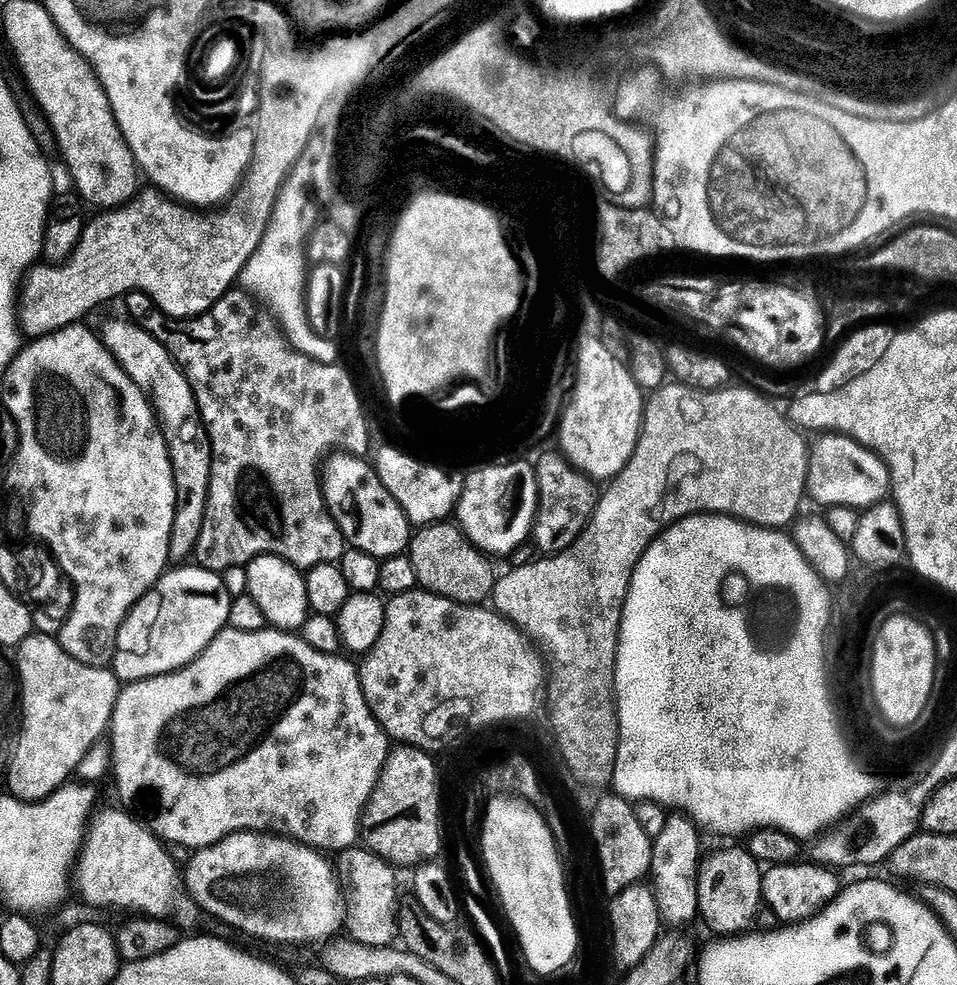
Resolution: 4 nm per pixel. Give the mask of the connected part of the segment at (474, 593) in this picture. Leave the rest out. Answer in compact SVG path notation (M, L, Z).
M441 522L439 524L423 525L413 535L406 555L414 562L417 585L426 592L433 592L442 598L450 598L459 604L483 605L491 597L493 590L496 589L498 572L492 569L493 561L468 541L468 535L455 523Z

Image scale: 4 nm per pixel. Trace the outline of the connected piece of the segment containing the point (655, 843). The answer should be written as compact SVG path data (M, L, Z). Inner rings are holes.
M669 815L666 830L652 841L652 870L650 884L659 902L660 915L672 926L680 924L700 911L698 902L698 878L700 877L700 836L697 825L687 815Z

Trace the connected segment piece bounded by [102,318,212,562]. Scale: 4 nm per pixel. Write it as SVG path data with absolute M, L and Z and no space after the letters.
M131 319L112 320L102 331L102 339L112 357L117 360L124 373L149 397L156 413L156 419L168 444L168 453L172 455L172 473L176 491L176 513L174 530L170 534L169 561L184 562L193 555L197 534L205 516L208 504L210 474L212 473L212 447L208 443L208 434L202 430L199 415L187 412L196 408L196 399L192 387L172 355L167 352L148 331Z

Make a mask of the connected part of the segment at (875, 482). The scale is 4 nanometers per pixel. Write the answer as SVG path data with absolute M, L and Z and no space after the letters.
M824 434L817 444L813 443L810 448L810 463L808 466L808 491L818 503L824 504L825 509L837 508L838 506L850 506L857 510L873 508L876 504L885 503L889 499L892 486L892 475L889 474L884 461L876 453L852 439L850 436L839 434Z

